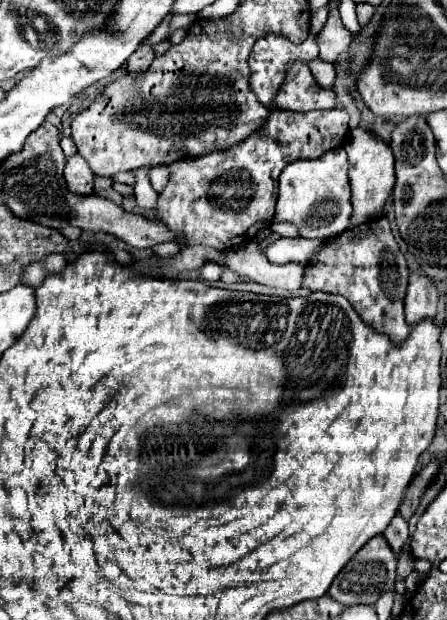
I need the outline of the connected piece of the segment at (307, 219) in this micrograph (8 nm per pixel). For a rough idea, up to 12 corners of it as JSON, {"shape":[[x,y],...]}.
{"shape":[[348,157],[292,161],[280,175],[276,223],[304,239],[352,217]]}

